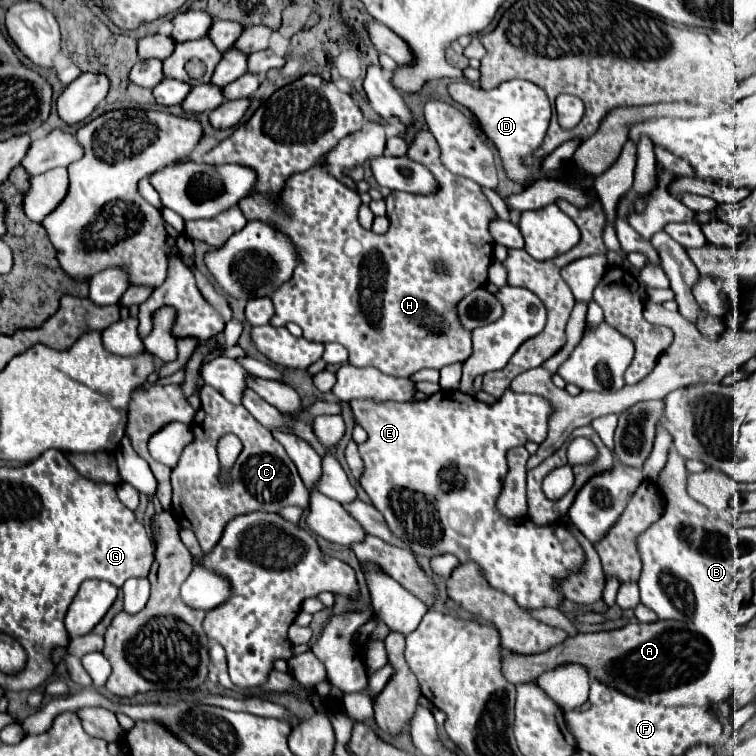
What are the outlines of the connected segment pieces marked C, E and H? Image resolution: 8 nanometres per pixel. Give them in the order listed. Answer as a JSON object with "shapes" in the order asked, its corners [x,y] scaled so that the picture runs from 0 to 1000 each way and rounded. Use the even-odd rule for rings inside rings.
{"shapes":[[[[270,511],[265,519],[265,540],[257,550],[254,569],[259,582],[246,590],[235,616],[228,622],[228,680],[241,698],[257,701],[267,728],[275,733],[288,720],[296,696],[317,683],[336,675],[370,677],[376,669],[407,669],[410,653],[397,635],[397,627],[378,601],[376,590],[365,585],[357,569],[352,569],[323,537],[304,534],[288,516]],[[296,574],[317,577],[320,603],[315,603],[307,619],[307,638],[294,643],[288,635],[291,611],[286,603],[286,587]]],[[[672,513],[672,519],[667,519],[667,524],[653,532],[653,534],[643,534],[643,532],[635,532],[630,529],[627,524],[622,521],[611,521],[611,519],[577,519],[561,529],[550,529],[550,532],[521,532],[521,529],[508,529],[508,532],[495,532],[495,529],[466,529],[463,532],[466,537],[466,545],[468,545],[468,553],[474,556],[474,561],[487,571],[487,582],[481,587],[474,590],[476,595],[476,603],[479,603],[479,611],[481,611],[481,624],[476,630],[476,640],[479,646],[484,648],[484,653],[489,656],[492,667],[505,677],[513,698],[519,701],[521,709],[526,709],[529,714],[540,717],[540,722],[548,728],[548,733],[553,735],[579,735],[579,733],[587,733],[587,730],[598,730],[608,743],[632,743],[640,754],[640,762],[646,767],[648,775],[675,786],[690,804],[701,804],[701,807],[712,807],[712,804],[720,804],[720,802],[728,802],[728,804],[738,804],[746,794],[743,783],[741,783],[741,772],[754,765],[757,759],[767,757],[767,751],[772,749],[772,725],[767,722],[767,717],[762,714],[757,698],[754,698],[754,685],[751,680],[743,683],[738,690],[728,693],[728,696],[712,696],[701,688],[701,683],[685,683],[685,685],[672,685],[667,680],[659,677],[656,672],[656,661],[664,651],[664,640],[667,640],[667,630],[672,624],[672,614],[669,614],[669,598],[675,593],[683,593],[683,590],[693,590],[698,585],[709,585],[709,587],[717,587],[717,582],[722,579],[725,574],[725,556],[733,545],[730,534],[717,526],[717,524],[709,524],[709,521],[685,521],[685,519],[677,519]]],[[[561,172],[540,196],[540,206],[563,222],[569,222],[582,238],[582,254],[577,259],[545,259],[519,254],[511,262],[511,286],[516,302],[511,310],[488,310],[476,299],[472,283],[479,270],[475,257],[458,249],[429,222],[415,222],[389,230],[376,249],[376,278],[360,272],[349,259],[336,257],[317,265],[317,275],[325,291],[344,291],[357,302],[373,307],[386,317],[397,339],[389,362],[381,373],[365,381],[357,392],[362,402],[362,418],[357,431],[370,434],[381,426],[394,429],[402,437],[402,447],[410,452],[450,452],[463,466],[466,484],[495,484],[516,497],[545,497],[558,487],[582,489],[585,484],[614,479],[624,468],[624,439],[614,437],[606,423],[603,402],[630,381],[646,373],[646,352],[651,349],[653,315],[648,310],[648,294],[656,288],[653,275],[640,259],[638,249],[611,233],[601,233],[582,212],[582,193],[577,183]],[[460,315],[471,315],[479,323],[474,339],[458,339],[455,323]],[[571,344],[593,344],[593,360],[598,365],[577,365],[571,360]]]]}

